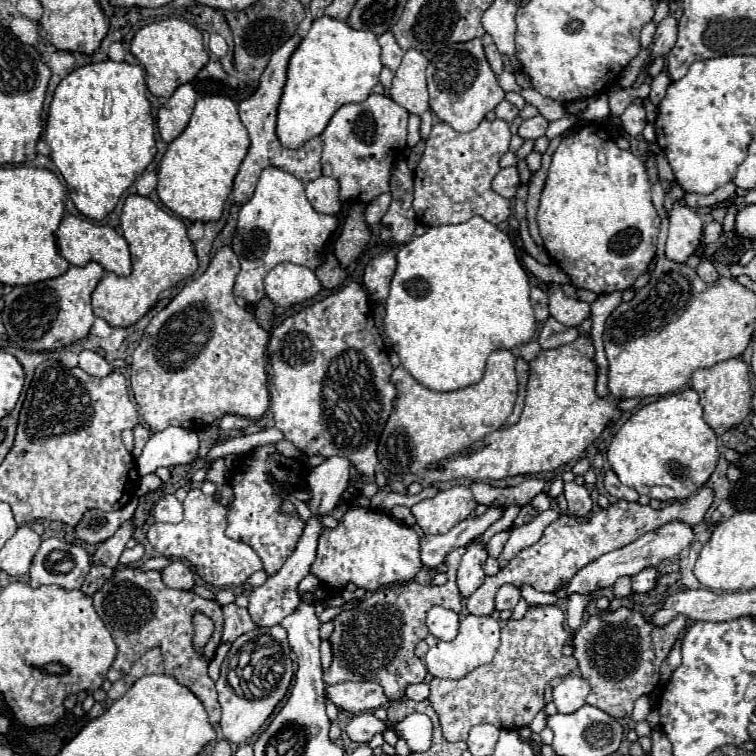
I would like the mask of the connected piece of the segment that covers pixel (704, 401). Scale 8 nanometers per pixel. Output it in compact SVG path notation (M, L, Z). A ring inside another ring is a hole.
M731 358L715 364L713 368L697 370L691 376L691 388L701 396L701 406L705 410L705 422L715 430L717 436L729 428L741 424L751 412L751 374L741 358Z

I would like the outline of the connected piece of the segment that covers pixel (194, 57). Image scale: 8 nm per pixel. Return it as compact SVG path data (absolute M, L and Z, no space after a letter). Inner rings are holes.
M167 18L143 26L131 42L131 54L147 70L147 88L155 96L169 98L181 84L191 82L197 72L209 62L209 56L203 48L203 36L197 28L179 18Z

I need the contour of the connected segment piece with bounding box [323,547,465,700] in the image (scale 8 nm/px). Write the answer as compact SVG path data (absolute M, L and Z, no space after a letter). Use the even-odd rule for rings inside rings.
M465 547L451 550L445 556L447 582L442 586L427 586L415 580L389 586L385 590L365 596L357 608L341 612L333 618L335 630L331 634L333 664L323 672L325 684L339 684L347 680L373 680L379 682L389 700L399 700L405 688L415 682L423 682L427 668L421 658L415 656L415 646L429 632L425 626L425 614L433 606L443 606L457 614L461 612L461 598L457 588L457 569Z

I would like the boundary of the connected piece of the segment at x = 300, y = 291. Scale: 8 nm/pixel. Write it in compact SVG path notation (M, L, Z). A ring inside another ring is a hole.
M291 262L277 264L265 276L265 294L275 302L275 306L301 304L313 298L319 290L321 284L315 272Z

